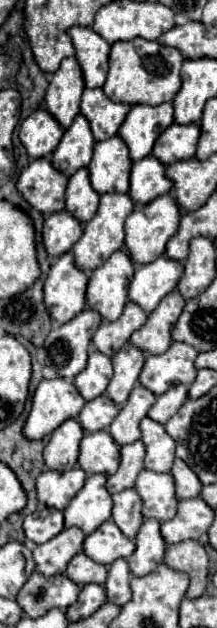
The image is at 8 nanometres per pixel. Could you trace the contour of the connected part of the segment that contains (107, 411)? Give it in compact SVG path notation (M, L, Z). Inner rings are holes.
M99 395L97 399L85 403L85 407L79 413L79 423L85 431L101 431L113 423L117 413L119 407L109 399L109 395Z

